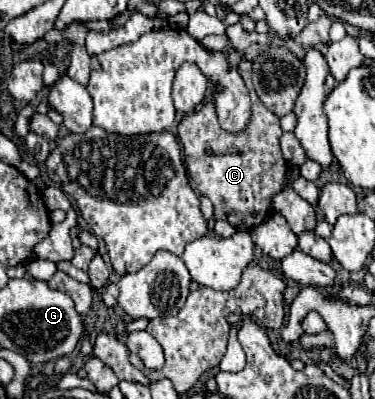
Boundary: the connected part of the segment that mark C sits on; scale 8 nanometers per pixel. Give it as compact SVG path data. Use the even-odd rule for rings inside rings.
M242 59L238 71L248 86L252 100L252 116L248 126L238 134L222 130L216 120L214 100L208 98L202 108L186 114L180 120L178 138L182 144L190 182L200 196L212 200L216 220L228 220L234 228L244 224L248 230L252 230L270 216L272 198L288 184L290 164L282 156L278 144L278 138L282 136L280 118L264 108L264 104L260 104L252 88L252 63Z

